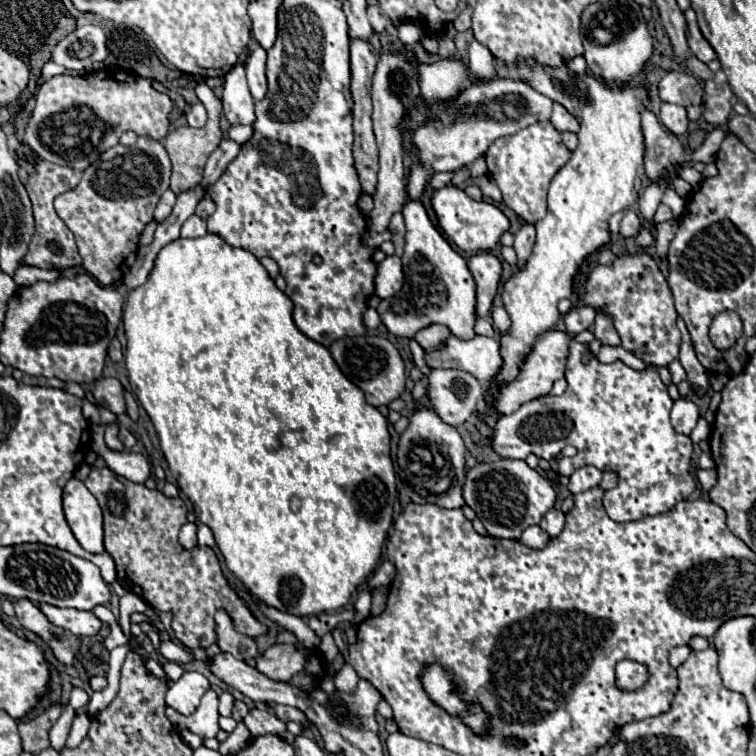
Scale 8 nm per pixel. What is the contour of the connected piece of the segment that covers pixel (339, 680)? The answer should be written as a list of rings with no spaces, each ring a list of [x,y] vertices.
[[[345,663],[343,669],[335,675],[335,687],[343,693],[353,693],[357,687],[357,681],[359,681],[359,677],[349,663]]]

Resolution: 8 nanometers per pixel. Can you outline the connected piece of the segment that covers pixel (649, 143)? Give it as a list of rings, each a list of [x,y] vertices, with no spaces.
[[[651,109],[641,111],[641,129],[645,137],[645,171],[649,181],[673,177],[675,165],[689,161],[679,139],[659,123]]]

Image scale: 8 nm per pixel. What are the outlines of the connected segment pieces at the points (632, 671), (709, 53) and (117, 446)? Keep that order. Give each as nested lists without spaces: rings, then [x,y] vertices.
[[[623,661],[617,665],[617,685],[619,687],[641,687],[647,681],[647,669],[633,661]]]
[[[687,9],[687,11],[685,11],[685,19],[687,19],[687,41],[689,41],[689,49],[691,49],[691,51],[695,53],[695,57],[701,59],[703,63],[713,61],[717,55],[715,55],[713,47],[709,45],[709,41],[701,35],[693,9]]]
[[[119,421],[105,425],[105,443],[115,451],[123,451],[123,443],[119,441]]]

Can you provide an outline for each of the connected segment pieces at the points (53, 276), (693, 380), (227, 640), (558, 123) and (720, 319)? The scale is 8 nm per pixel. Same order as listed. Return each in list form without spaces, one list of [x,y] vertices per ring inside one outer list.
[[[19,267],[13,275],[13,281],[17,287],[27,287],[27,285],[33,285],[37,281],[57,281],[61,277],[61,271],[57,269],[49,269],[49,271],[43,271],[43,269],[37,269],[37,267]]]
[[[677,317],[677,327],[681,331],[681,351],[679,351],[679,361],[681,365],[685,367],[687,371],[687,377],[689,377],[689,385],[697,391],[697,393],[705,393],[707,387],[709,387],[709,375],[707,375],[707,369],[699,363],[699,359],[695,357],[695,349],[691,345],[691,337],[687,333],[687,327],[683,323],[681,317]]]
[[[225,611],[215,613],[215,633],[217,633],[217,645],[221,651],[231,653],[233,657],[251,663],[257,657],[257,645],[251,637],[241,635],[233,629],[233,621]]]
[[[553,103],[553,115],[551,115],[551,123],[555,125],[557,131],[579,131],[579,123],[577,119],[559,103]]]
[[[725,311],[713,319],[711,341],[717,349],[727,349],[727,347],[735,345],[735,341],[739,339],[741,333],[743,333],[743,325],[741,325],[741,319],[737,317],[737,313]]]

